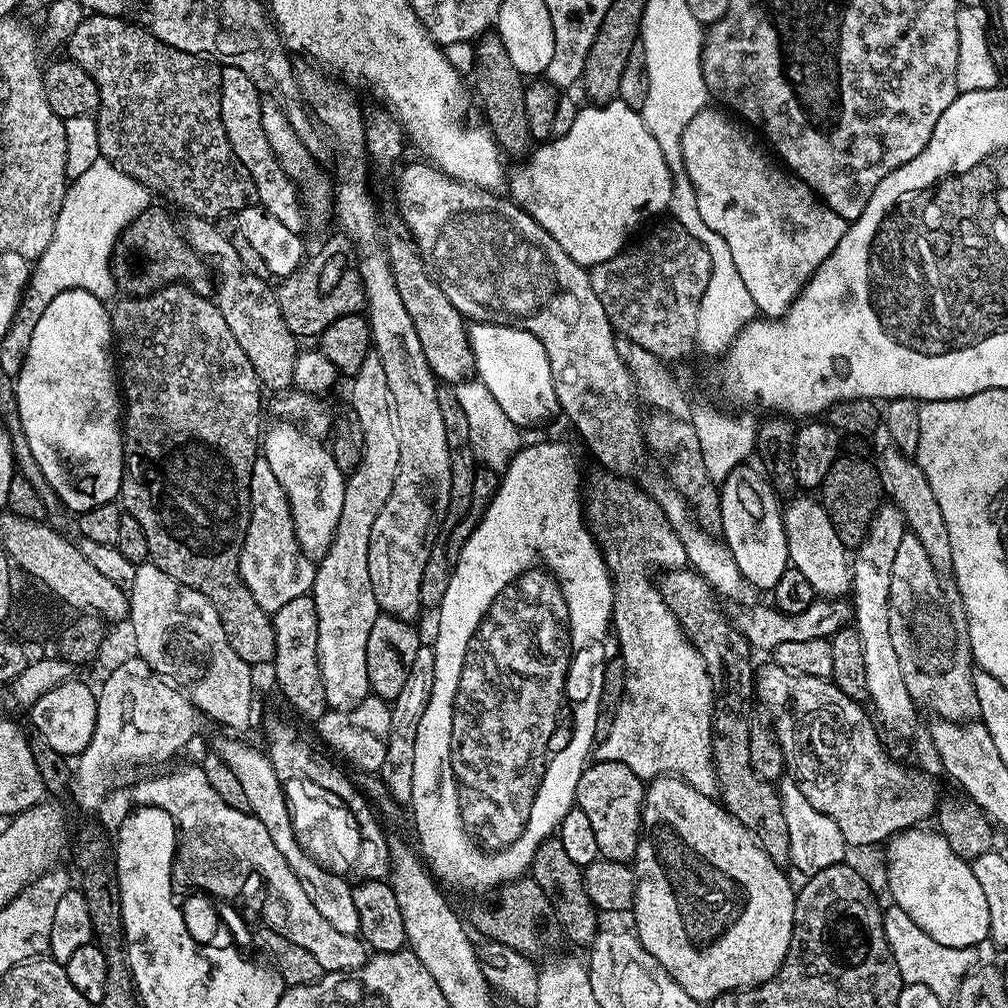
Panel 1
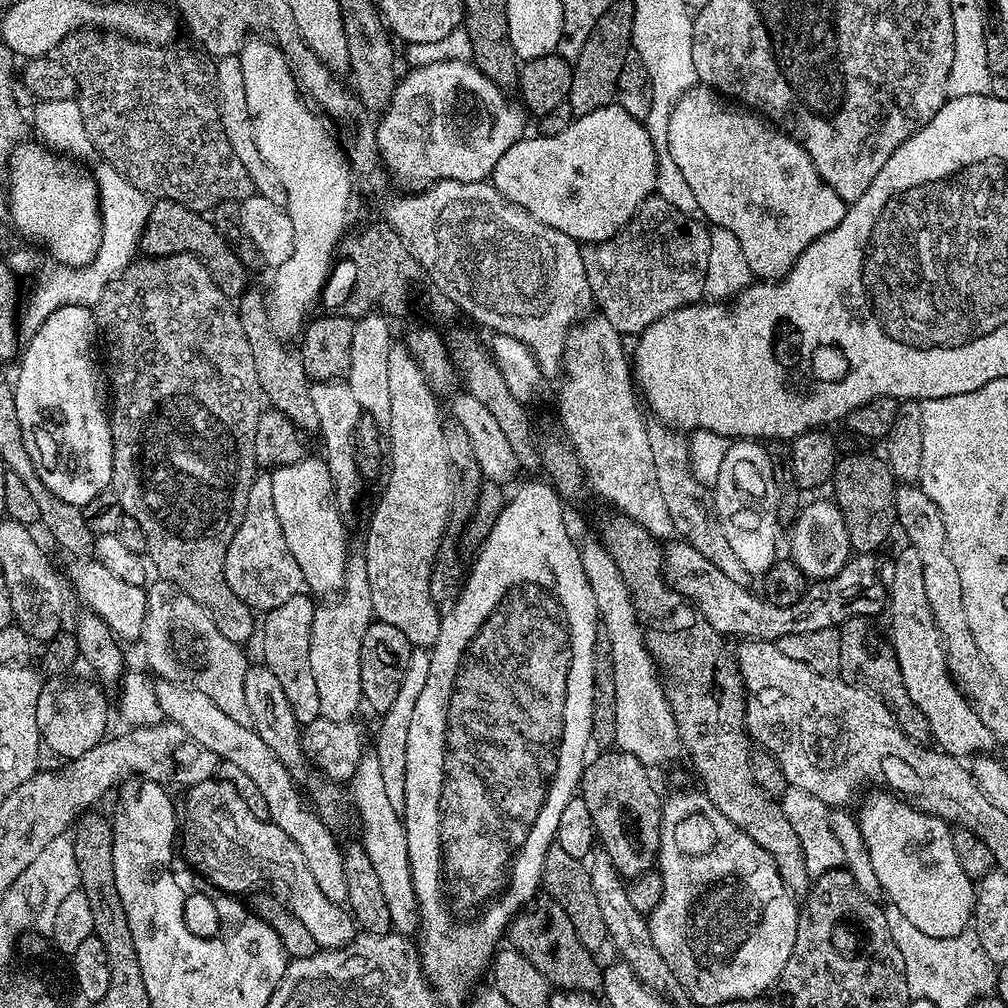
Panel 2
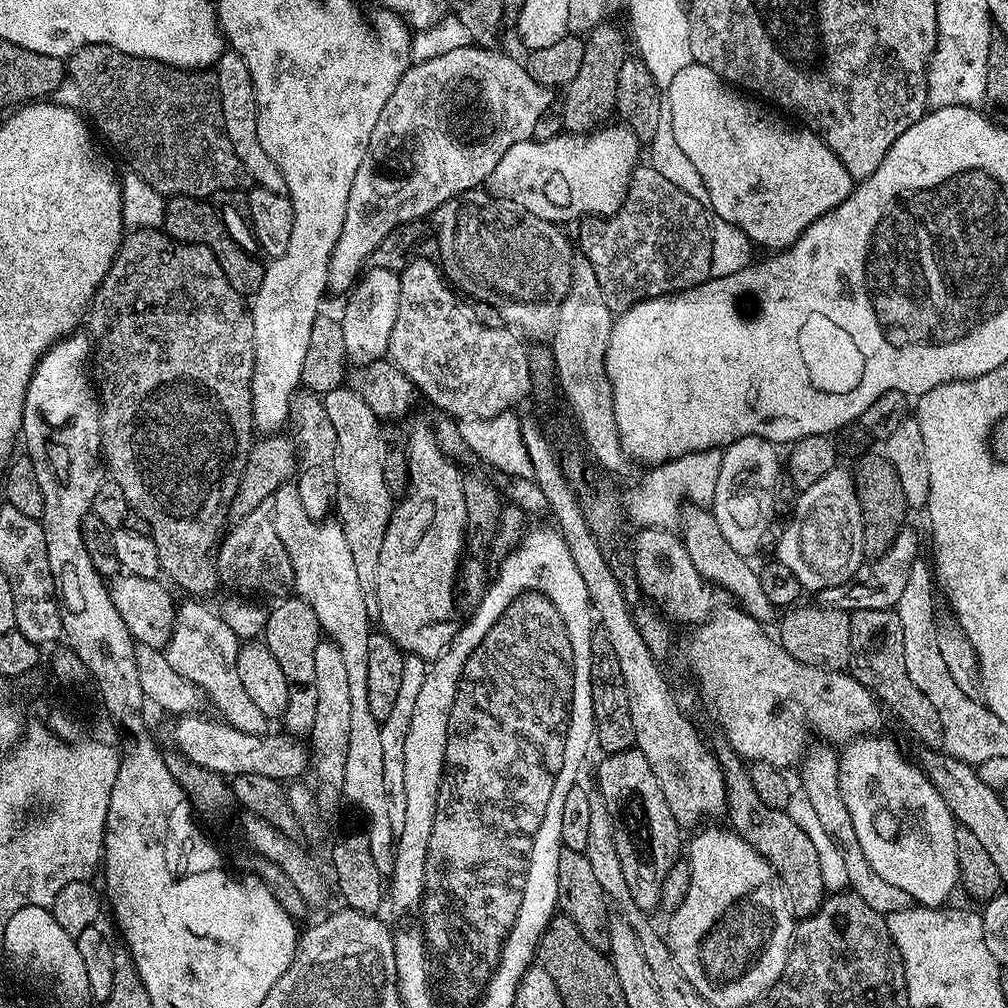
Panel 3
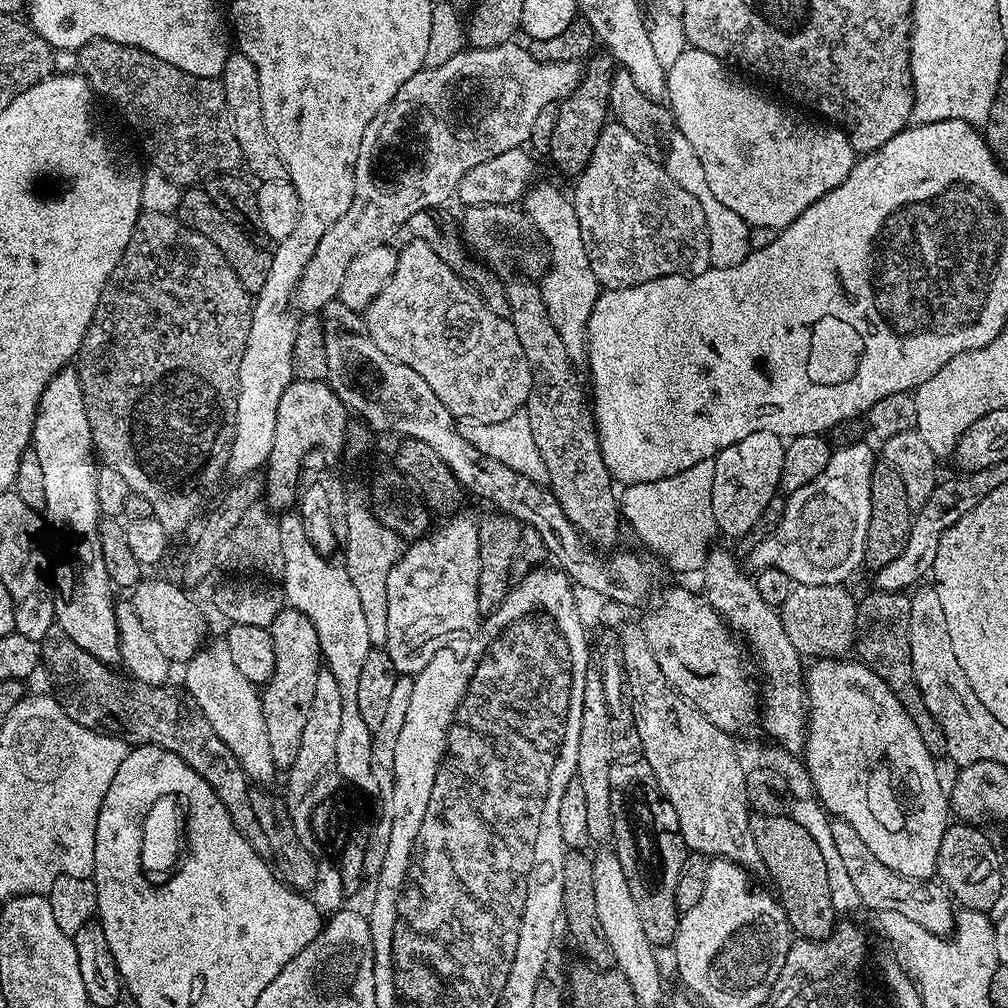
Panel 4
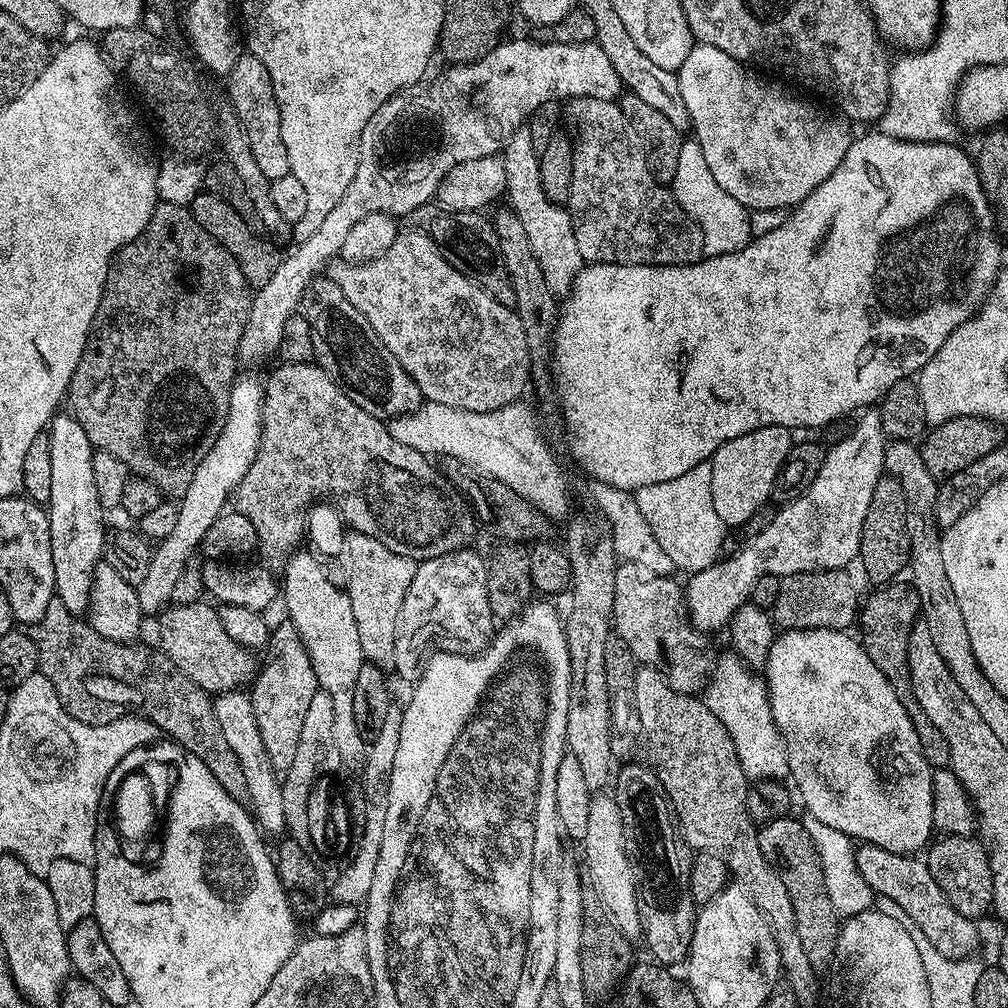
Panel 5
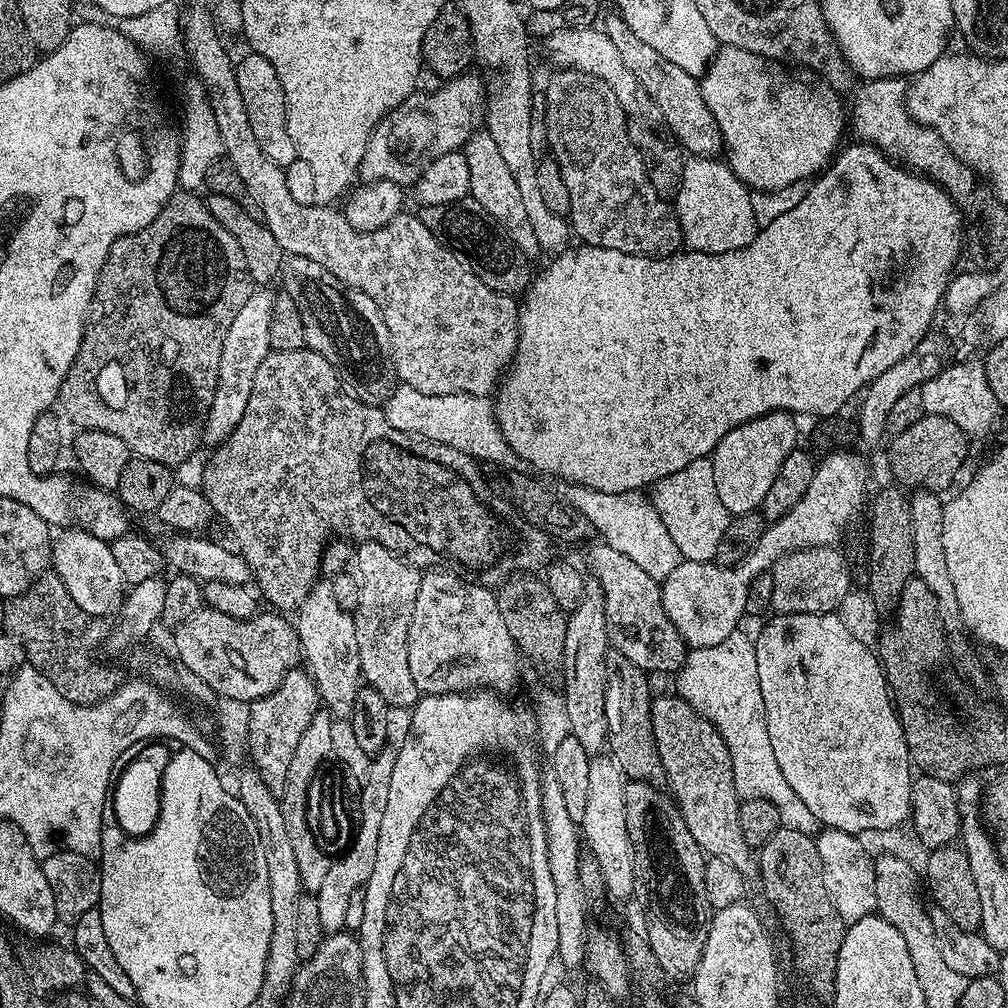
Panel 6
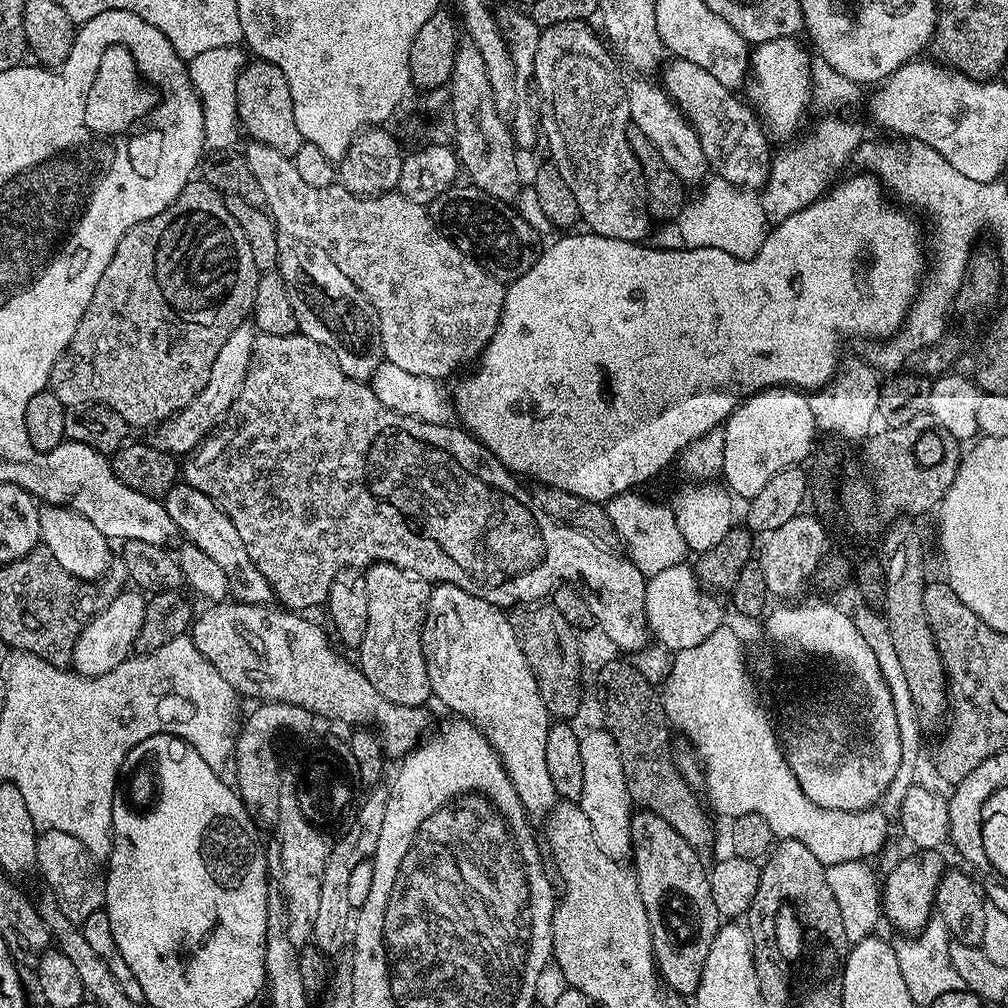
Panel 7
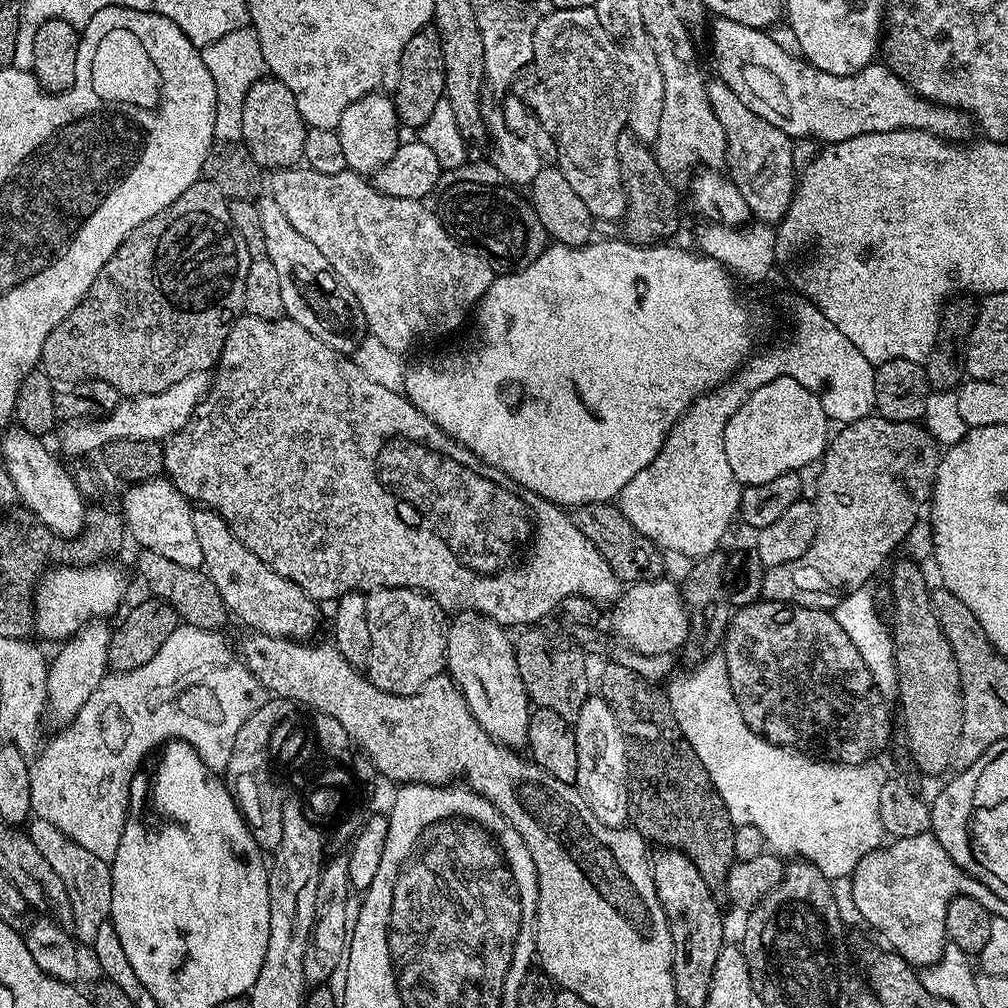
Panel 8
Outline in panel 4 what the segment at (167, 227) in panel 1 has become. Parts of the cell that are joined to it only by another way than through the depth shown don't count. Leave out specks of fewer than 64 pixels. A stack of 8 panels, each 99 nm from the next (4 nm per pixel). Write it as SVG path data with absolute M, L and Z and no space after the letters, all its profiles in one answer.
M188 186L180 193L180 206L178 209L178 218L187 228L192 228L198 234L210 238L218 250L230 262L234 274L238 274L238 282L250 293L258 293L262 286L266 286L266 278L270 274L270 262L272 261L272 252L264 249L262 245L255 244L248 237L248 232L242 225L227 212L223 212L210 198L210 194L203 187Z

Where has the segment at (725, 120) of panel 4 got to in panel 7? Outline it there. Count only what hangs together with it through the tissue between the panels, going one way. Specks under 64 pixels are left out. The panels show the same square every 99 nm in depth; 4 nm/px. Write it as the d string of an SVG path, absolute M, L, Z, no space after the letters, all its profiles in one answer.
M795 36L774 38L770 42L762 42L755 45L750 52L750 80L756 83L752 88L752 96L756 99L754 108L769 137L776 139L777 136L780 142L791 141L800 132L798 130L800 123L804 120L804 115L808 112L808 104L811 105L813 103L811 66L809 64L810 52L807 47L804 49L799 44L800 42Z

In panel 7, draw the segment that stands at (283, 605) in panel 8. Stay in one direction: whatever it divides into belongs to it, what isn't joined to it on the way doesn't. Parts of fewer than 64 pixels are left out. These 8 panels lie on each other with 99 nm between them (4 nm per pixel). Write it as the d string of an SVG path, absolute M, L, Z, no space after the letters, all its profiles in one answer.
M177 482L162 497L164 512L170 514L170 522L174 522L177 533L185 541L191 542L198 546L218 565L218 570L226 574L228 591L233 601L241 604L265 604L271 605L274 600L272 588L262 578L262 572L246 554L246 546L242 546L242 538L234 530L234 522L213 500L206 498L202 490L194 490L194 486Z

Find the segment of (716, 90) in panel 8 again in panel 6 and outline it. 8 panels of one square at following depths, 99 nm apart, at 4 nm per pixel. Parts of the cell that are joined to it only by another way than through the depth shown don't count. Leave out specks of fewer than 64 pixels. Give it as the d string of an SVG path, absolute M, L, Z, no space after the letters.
M618 14L611 15L603 17L602 30L608 35L610 42L614 42L618 54L622 54L622 62L630 66L634 78L638 78L638 82L646 86L646 94L654 98L659 119L661 121L664 119L668 123L667 131L674 137L675 143L692 156L719 157L724 139L718 130L718 122L714 122L714 114L710 114L710 106L706 106L706 98L702 98L700 80L686 74L682 66L674 66L674 62L666 62L666 58L658 54L658 50L650 50L646 42L639 40Z

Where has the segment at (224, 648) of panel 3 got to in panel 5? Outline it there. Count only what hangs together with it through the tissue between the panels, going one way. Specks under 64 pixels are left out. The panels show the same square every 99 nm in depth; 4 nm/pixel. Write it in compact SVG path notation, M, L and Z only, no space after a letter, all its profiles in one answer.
M247 691L221 692L212 701L214 714L218 718L218 726L222 726L222 735L230 750L234 750L234 758L238 758L238 766L242 766L242 774L246 778L247 807L253 820L260 826L265 837L279 837L286 829L286 814L282 803L282 778L270 766L270 758L266 754L266 745L262 743L262 734L258 730L258 722L254 719L254 706L251 695Z

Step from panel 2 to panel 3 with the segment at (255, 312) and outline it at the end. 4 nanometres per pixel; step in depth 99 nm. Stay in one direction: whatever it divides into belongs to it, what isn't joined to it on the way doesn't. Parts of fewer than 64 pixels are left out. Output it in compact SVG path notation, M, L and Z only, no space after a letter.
M297 390L288 402L288 424L291 439L296 445L296 474L294 483L302 497L306 514L315 520L325 519L333 511L336 502L336 451L338 434L330 414L326 414L323 399L315 392Z

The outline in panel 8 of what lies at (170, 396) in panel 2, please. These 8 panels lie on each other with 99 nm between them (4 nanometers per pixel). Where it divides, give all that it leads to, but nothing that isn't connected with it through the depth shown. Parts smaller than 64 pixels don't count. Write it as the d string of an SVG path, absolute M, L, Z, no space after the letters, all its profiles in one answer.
M201 178L194 182L194 186L190 186L190 190L186 190L186 194L178 194L178 198L174 198L174 202L170 202L170 206L166 206L166 210L154 214L154 218L146 218L146 222L142 222L142 226L135 228L122 242L122 246L118 246L118 250L112 255L110 262L106 262L106 266L102 266L102 270L98 270L98 278L94 278L94 282L88 293L82 298L82 302L78 302L78 306L74 306L74 310L70 314L66 314L66 318L61 324L54 326L54 330L50 330L50 338L46 338L40 355L42 371L53 382L66 384L72 384L76 380L110 382L110 386L114 386L114 390L118 390L121 397L131 398L158 394L170 386L182 382L190 374L215 369L216 365L220 363L220 355L228 337L228 329L235 324L237 316L244 312L246 270L254 259L246 250L246 242L242 242L242 234L238 234L238 230L234 230L234 222L230 222L228 201L228 197L222 194L222 190L218 190L218 186Z

